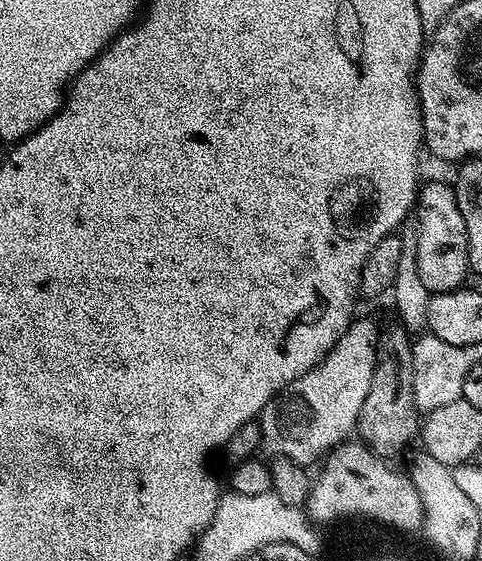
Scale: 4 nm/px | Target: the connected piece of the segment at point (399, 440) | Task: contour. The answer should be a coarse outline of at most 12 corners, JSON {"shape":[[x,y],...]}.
{"shape":[[380,330],[355,433],[386,459],[418,436],[413,346]]}

